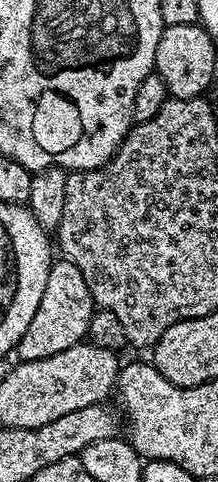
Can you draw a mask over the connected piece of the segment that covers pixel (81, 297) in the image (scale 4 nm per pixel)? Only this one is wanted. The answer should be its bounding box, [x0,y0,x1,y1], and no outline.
[17,259,95,362]

